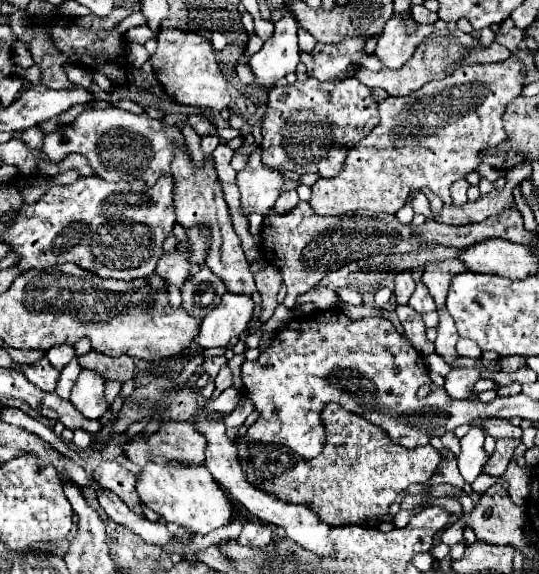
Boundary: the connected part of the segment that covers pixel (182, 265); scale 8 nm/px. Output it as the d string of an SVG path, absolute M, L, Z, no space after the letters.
M178 249L170 255L162 255L162 259L158 261L156 265L156 275L164 279L164 289L168 289L170 285L174 285L176 289L180 289L188 277L188 271L190 271L190 263L188 259L178 253Z

